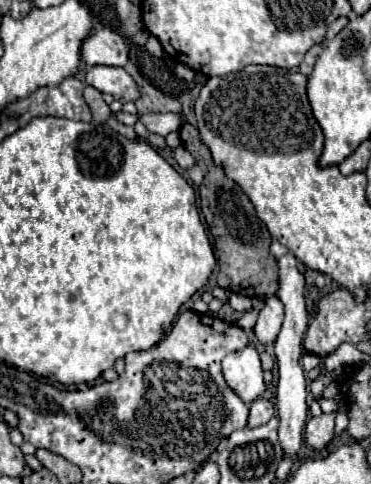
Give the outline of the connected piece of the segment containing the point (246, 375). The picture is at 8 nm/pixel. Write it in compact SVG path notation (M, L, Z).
M247 345L241 351L229 353L223 359L223 377L227 385L245 403L253 403L265 391L259 353L251 345Z

